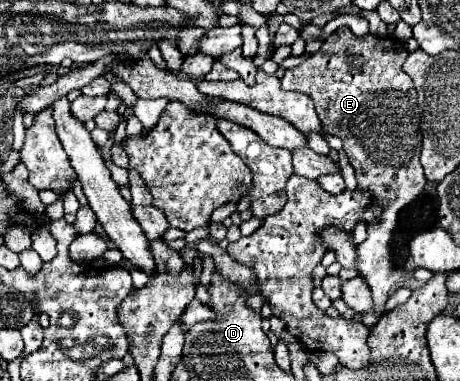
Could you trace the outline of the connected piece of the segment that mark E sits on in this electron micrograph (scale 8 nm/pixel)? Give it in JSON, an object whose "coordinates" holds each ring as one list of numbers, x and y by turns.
{"coordinates":[[339,27,323,41,317,53,285,71,281,79,285,91,301,91,315,101,323,131,343,141,359,187,371,193,371,205,381,211,381,217,367,225,367,239,357,249,359,275,369,283,375,301,373,311,365,313,361,319,367,327,379,321,389,291,405,279,405,269,395,267,391,261,391,239,401,209,419,197,427,183,419,163,421,131,417,91,411,77,401,67,407,55,409,51,401,41,373,35,357,37,349,27]]}

